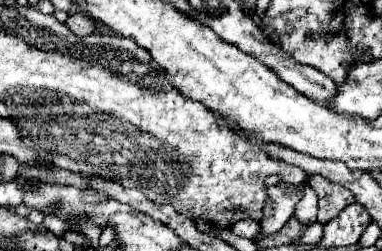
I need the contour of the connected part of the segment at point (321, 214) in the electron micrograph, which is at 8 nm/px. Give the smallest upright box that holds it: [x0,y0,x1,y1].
[309,176,354,224]

